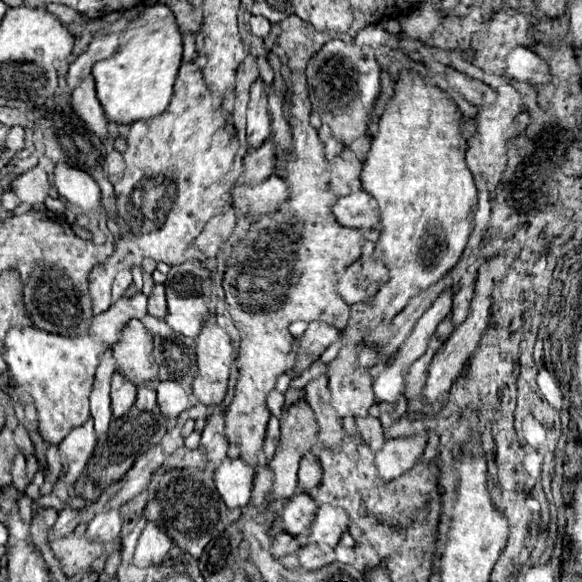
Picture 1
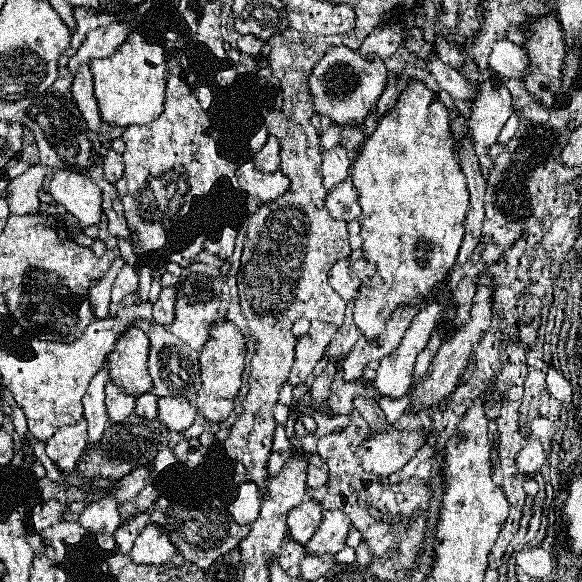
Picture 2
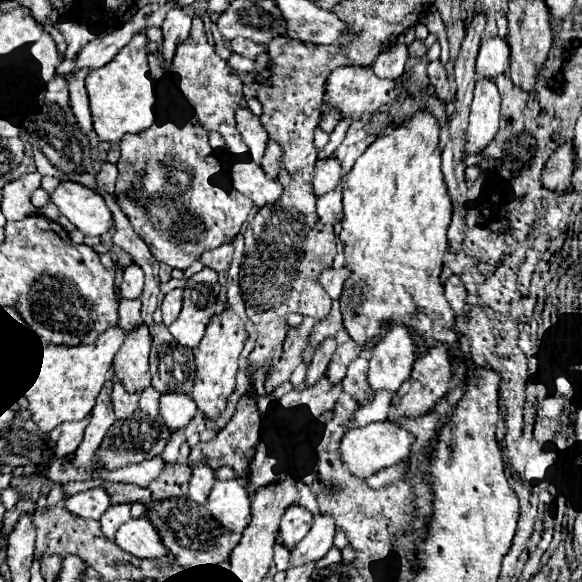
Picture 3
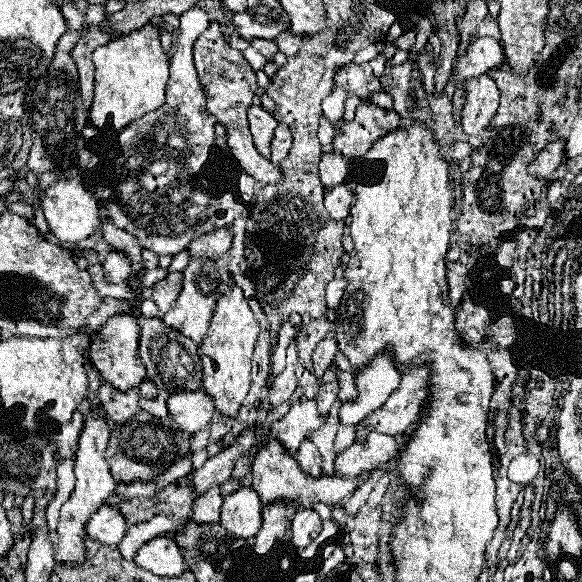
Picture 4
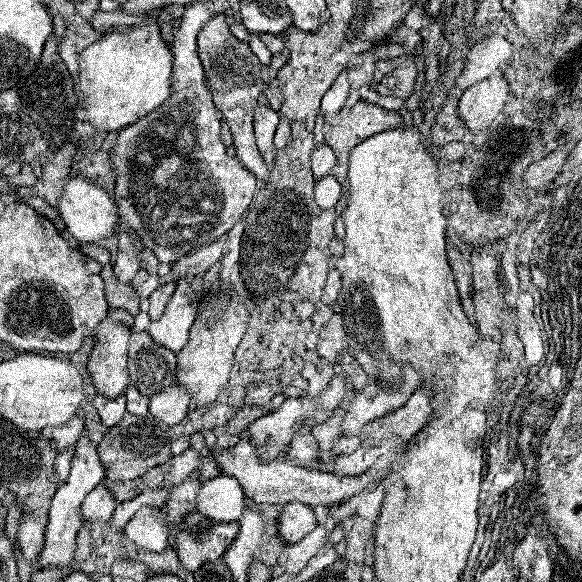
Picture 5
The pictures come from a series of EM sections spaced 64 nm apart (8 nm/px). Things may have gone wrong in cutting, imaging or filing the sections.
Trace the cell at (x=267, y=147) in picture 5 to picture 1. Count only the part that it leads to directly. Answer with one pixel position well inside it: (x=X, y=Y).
(x=259, y=126)

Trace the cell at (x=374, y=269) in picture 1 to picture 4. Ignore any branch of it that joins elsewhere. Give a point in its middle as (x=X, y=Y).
(x=335, y=289)

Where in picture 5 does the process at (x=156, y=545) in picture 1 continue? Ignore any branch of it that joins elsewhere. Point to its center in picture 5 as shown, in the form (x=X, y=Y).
(x=149, y=528)

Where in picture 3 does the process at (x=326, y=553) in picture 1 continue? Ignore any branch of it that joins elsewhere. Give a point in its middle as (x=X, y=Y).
(x=296, y=578)

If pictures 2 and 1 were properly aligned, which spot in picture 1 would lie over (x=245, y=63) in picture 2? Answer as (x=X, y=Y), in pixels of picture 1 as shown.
(x=256, y=44)

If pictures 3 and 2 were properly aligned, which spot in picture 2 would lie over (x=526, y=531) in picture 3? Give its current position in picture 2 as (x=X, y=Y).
(x=509, y=521)

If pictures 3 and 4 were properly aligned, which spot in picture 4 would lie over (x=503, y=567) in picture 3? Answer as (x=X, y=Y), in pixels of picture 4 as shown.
(x=487, y=553)

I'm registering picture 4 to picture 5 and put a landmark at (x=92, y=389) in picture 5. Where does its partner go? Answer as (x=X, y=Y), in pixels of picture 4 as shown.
(x=93, y=377)

